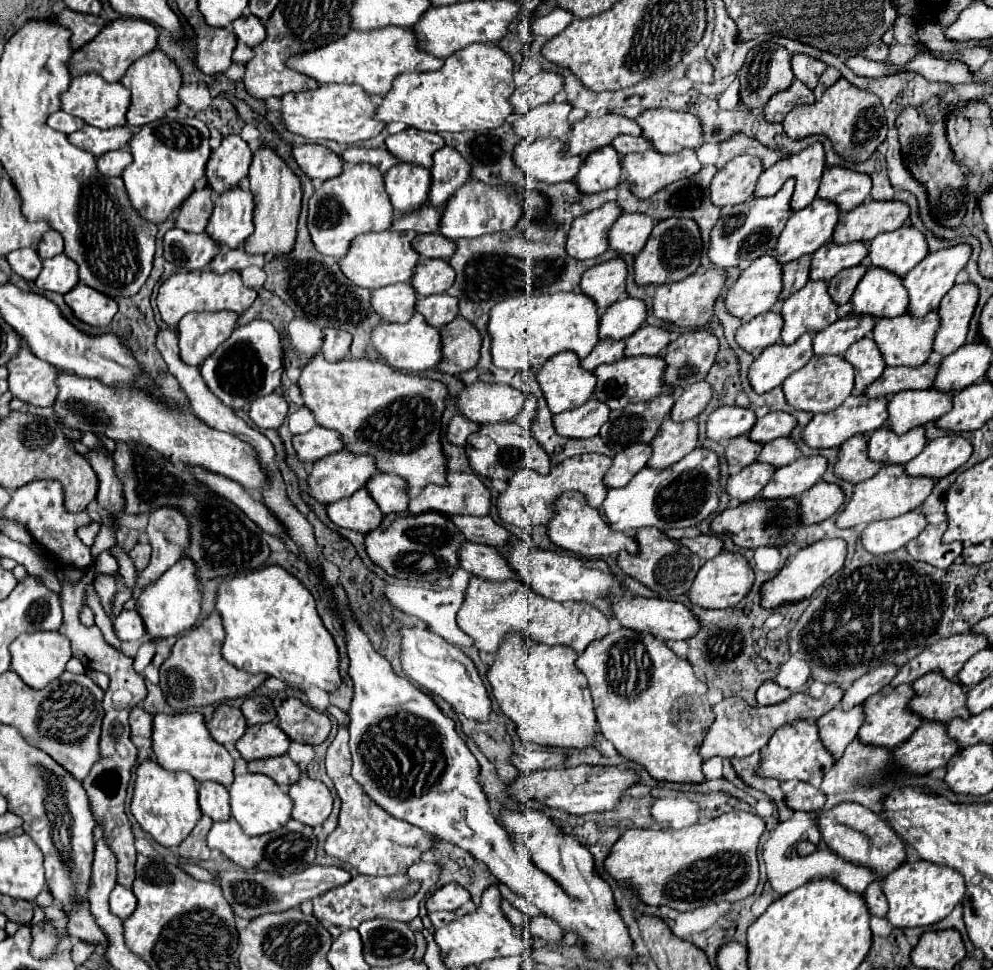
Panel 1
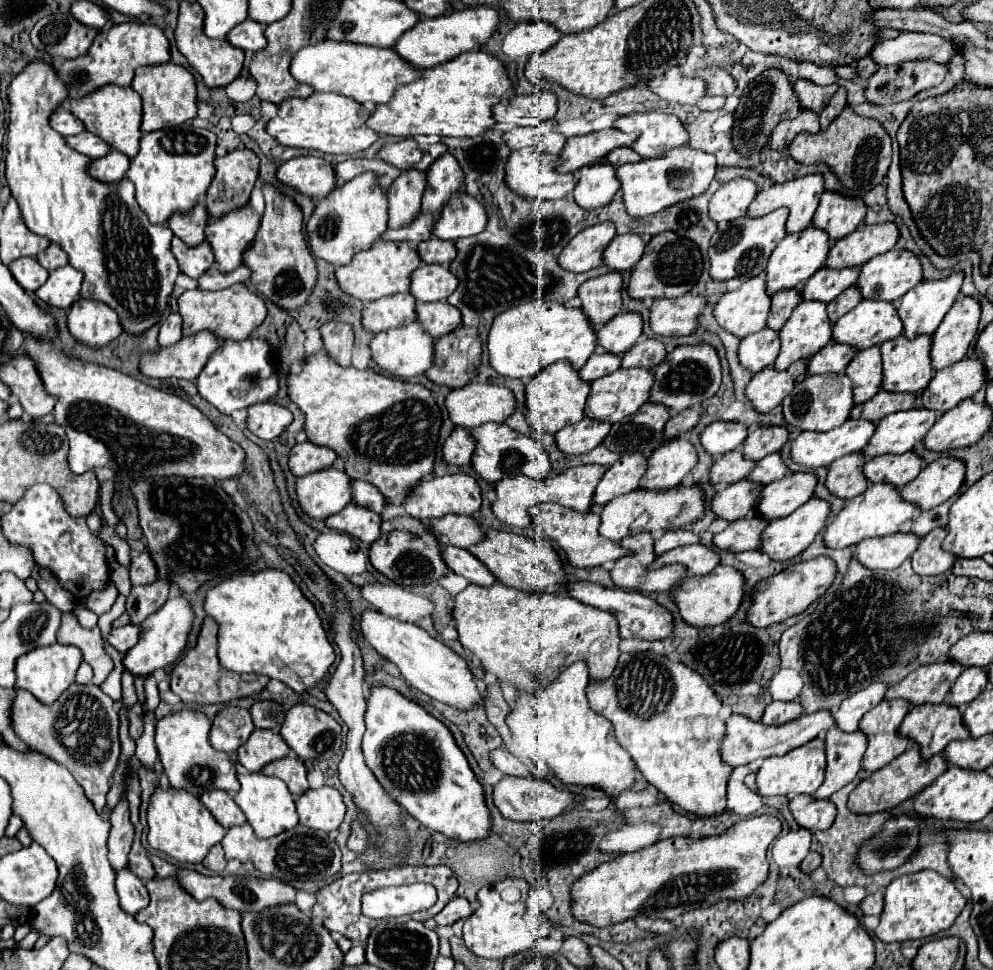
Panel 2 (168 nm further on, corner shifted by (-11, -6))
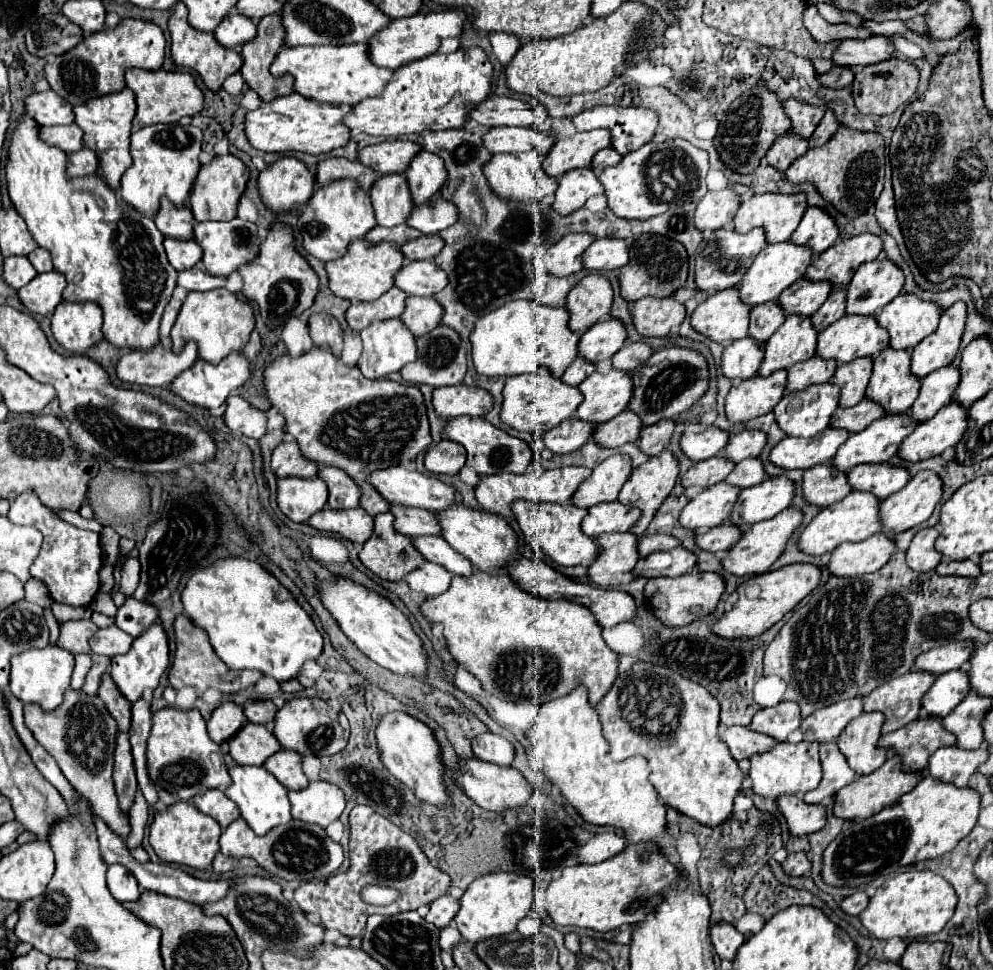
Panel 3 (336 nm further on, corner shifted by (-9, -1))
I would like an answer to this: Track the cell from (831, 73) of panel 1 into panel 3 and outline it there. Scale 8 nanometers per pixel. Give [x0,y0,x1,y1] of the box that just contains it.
[810,109,838,147]

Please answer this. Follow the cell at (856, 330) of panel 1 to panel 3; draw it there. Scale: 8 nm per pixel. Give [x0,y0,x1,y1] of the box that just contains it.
[788,355,838,391]

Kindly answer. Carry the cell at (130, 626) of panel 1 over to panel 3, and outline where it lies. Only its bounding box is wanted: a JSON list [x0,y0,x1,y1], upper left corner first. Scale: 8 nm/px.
[90,625,132,657]

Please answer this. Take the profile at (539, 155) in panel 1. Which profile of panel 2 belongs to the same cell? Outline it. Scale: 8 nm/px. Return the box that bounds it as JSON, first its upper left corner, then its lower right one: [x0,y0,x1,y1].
[504,148,576,200]

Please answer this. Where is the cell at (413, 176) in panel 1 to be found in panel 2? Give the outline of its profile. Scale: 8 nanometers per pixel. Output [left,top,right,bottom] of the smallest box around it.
[388,170,426,228]

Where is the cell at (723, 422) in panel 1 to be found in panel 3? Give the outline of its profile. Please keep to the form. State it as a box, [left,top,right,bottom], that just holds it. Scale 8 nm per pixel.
[680,423,730,461]

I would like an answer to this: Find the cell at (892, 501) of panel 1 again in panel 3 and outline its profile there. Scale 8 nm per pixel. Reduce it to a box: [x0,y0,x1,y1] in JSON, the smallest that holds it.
[798,493,882,555]

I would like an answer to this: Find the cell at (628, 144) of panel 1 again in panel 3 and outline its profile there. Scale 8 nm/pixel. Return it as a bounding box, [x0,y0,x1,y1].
[592,147,622,173]

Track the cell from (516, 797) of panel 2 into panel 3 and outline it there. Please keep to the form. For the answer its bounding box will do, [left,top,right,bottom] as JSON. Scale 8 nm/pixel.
[456,759,534,811]

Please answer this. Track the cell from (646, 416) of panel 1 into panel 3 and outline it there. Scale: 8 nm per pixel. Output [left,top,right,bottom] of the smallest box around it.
[592,409,642,447]

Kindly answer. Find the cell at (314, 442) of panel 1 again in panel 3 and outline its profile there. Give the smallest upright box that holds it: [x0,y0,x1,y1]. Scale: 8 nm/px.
[272,441,318,479]

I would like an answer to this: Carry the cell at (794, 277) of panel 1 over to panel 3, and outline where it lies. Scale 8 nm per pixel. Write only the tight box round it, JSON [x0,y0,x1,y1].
[750,301,786,341]

